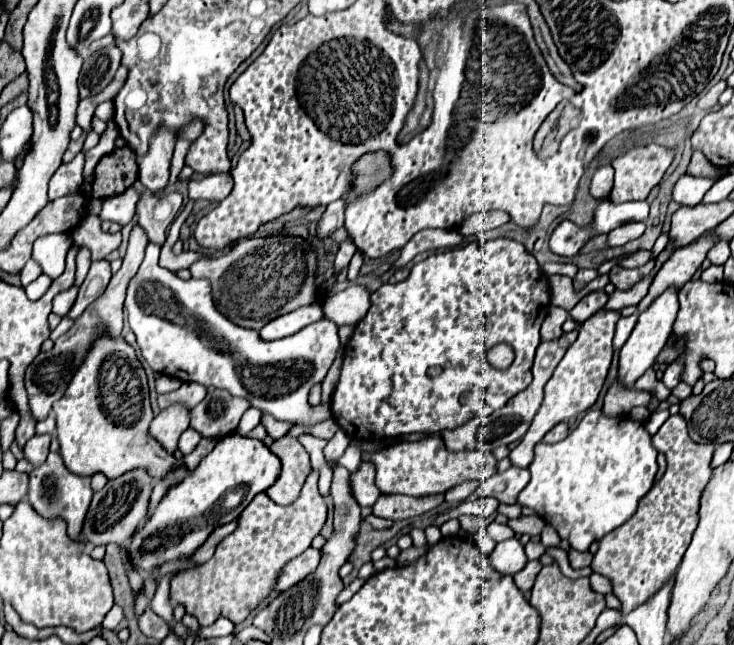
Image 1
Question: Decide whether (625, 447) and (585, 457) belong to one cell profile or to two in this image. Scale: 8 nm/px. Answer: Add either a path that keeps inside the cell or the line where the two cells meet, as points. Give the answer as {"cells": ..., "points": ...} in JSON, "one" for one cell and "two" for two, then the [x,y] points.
{"cells":"one","points":[[604,445],[592,449]]}

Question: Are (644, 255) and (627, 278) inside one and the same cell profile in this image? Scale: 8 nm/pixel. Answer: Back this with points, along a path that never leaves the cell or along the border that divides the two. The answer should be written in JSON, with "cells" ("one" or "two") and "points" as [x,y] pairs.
{"cells":"two","points":[[623,265],[627,269],[634,269],[643,266],[644,264],[647,264],[651,260]]}

